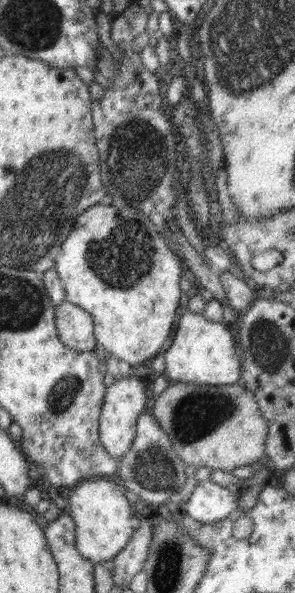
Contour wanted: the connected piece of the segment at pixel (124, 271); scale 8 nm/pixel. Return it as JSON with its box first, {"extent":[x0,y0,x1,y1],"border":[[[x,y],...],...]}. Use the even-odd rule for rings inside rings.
{"extent":[55,205,184,366],"border":[[[95,205],[77,217],[71,233],[61,245],[61,257],[55,257],[55,272],[65,289],[65,300],[93,316],[97,347],[105,349],[116,359],[127,361],[131,366],[137,366],[159,354],[171,333],[175,311],[179,307],[182,292],[180,282],[184,274],[179,266],[181,260],[165,245],[163,239],[167,239],[168,244],[168,238],[153,227],[149,217],[135,209]]]}

